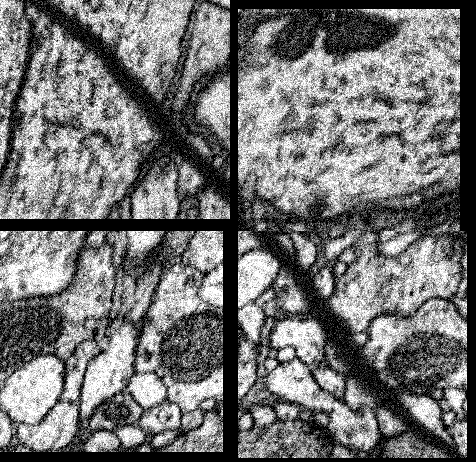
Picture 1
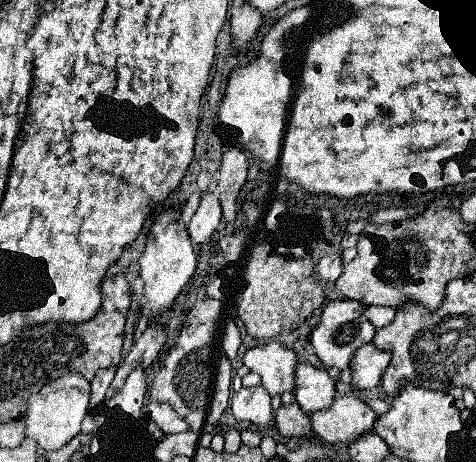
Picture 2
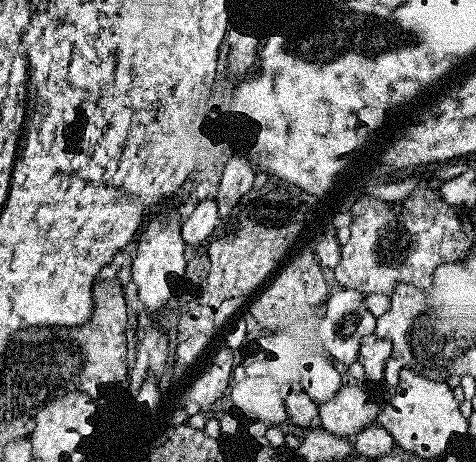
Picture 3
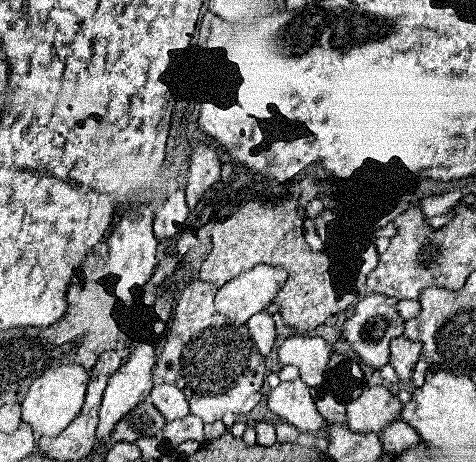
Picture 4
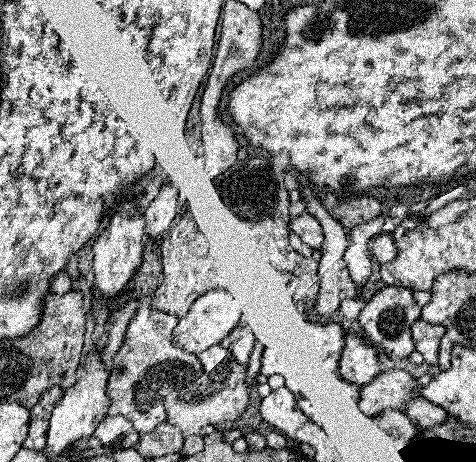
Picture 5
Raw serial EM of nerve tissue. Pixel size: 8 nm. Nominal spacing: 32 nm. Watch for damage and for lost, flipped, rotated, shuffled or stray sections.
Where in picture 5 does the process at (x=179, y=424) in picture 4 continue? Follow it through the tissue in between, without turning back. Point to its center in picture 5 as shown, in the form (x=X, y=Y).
(x=165, y=440)

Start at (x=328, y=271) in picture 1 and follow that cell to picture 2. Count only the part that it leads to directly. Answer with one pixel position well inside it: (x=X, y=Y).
(x=329, y=267)

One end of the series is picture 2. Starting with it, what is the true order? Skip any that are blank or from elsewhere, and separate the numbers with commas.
2, 3, 4, 1, 5

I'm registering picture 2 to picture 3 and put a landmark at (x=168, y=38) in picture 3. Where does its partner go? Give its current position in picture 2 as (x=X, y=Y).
(x=166, y=29)

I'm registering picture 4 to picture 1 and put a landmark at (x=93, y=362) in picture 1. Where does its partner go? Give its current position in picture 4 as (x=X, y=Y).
(x=114, y=372)

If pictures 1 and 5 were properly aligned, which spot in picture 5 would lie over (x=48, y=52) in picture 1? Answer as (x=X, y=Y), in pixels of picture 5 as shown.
(x=16, y=96)

